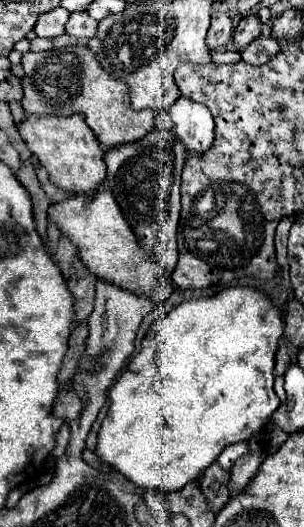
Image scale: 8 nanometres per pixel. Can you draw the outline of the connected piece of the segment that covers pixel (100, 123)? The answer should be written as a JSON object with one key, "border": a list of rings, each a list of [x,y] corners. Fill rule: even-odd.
{"border":[[[85,44],[55,48],[47,52],[23,54],[25,76],[21,80],[25,96],[21,100],[27,114],[85,114],[87,126],[95,132],[97,140],[107,148],[141,140],[155,122],[151,108],[131,110],[129,86],[103,70]]]}

